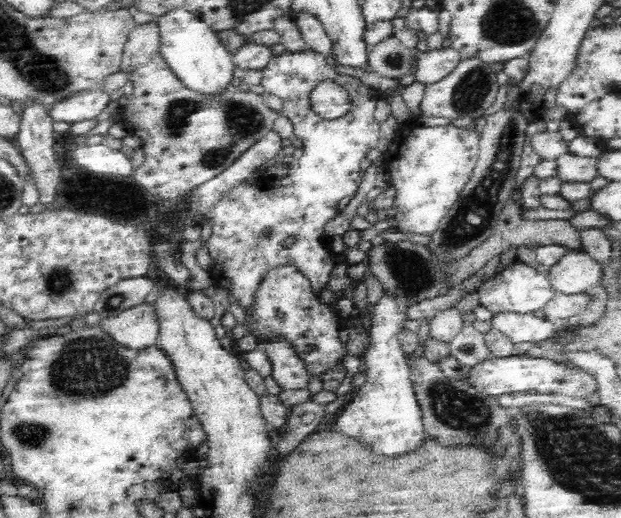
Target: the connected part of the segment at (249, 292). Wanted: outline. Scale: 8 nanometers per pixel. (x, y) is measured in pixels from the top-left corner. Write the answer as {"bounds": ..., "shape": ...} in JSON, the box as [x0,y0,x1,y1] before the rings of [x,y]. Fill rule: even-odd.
{"bounds":[193,50,383,315],"shape":[[[306,50],[302,53],[291,53],[289,51],[285,51],[285,53],[274,56],[272,61],[264,68],[261,69],[262,81],[261,85],[265,88],[265,93],[270,95],[275,95],[281,98],[282,100],[282,110],[279,112],[280,115],[287,117],[294,127],[294,134],[299,137],[304,142],[303,155],[300,159],[294,160],[291,164],[291,169],[289,169],[289,177],[285,177],[285,179],[273,177],[273,185],[269,185],[269,183],[263,183],[262,178],[259,179],[258,183],[253,185],[253,183],[249,183],[249,181],[241,181],[239,185],[235,185],[233,189],[226,190],[225,193],[221,194],[221,197],[218,197],[210,206],[207,206],[205,209],[201,209],[201,212],[193,213],[193,217],[196,218],[195,223],[198,224],[199,227],[205,227],[207,223],[209,223],[209,227],[211,227],[211,235],[210,238],[206,241],[205,246],[208,249],[209,257],[213,260],[214,268],[211,270],[213,285],[216,287],[221,287],[228,291],[228,295],[234,303],[236,303],[239,307],[243,308],[248,315],[251,315],[253,309],[257,307],[257,291],[259,291],[261,283],[263,283],[265,277],[268,276],[269,272],[272,272],[273,269],[279,269],[281,267],[287,267],[289,265],[296,268],[296,270],[304,275],[311,284],[311,289],[313,293],[319,298],[321,297],[321,293],[323,293],[323,289],[327,287],[327,283],[329,279],[331,279],[331,273],[333,273],[333,269],[335,269],[336,261],[333,259],[336,255],[333,249],[330,247],[330,239],[331,237],[327,237],[325,235],[325,225],[333,219],[333,217],[337,217],[340,214],[339,209],[337,209],[337,205],[339,205],[339,201],[345,199],[345,197],[353,196],[353,194],[359,189],[359,186],[362,182],[361,177],[361,160],[366,157],[367,153],[371,151],[371,149],[377,147],[377,141],[380,140],[382,135],[379,133],[380,124],[377,119],[374,117],[374,112],[376,110],[376,103],[379,99],[383,98],[383,94],[373,88],[366,87],[357,79],[357,77],[351,77],[351,75],[340,75],[327,64],[326,57],[321,55],[321,53],[313,52],[312,50]],[[325,81],[333,81],[337,83],[337,85],[343,87],[343,89],[351,92],[352,97],[352,110],[347,111],[345,115],[341,115],[341,117],[337,117],[337,119],[322,119],[311,107],[310,96],[311,93],[319,86],[325,83]]]}

